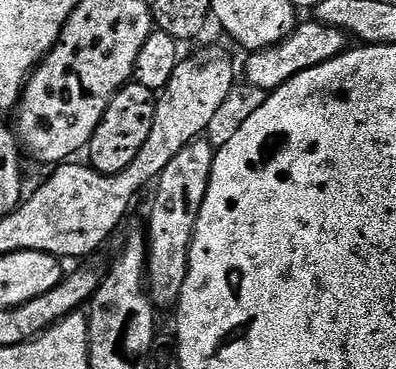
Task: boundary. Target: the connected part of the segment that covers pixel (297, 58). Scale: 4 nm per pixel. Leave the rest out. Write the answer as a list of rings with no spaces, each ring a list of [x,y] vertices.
[[[310,19],[307,23],[300,22],[296,30],[283,42],[265,50],[252,52],[247,57],[249,59],[245,65],[246,77],[244,78],[249,85],[271,93],[283,86],[291,77],[344,54],[349,45],[347,42],[349,37],[346,33],[333,26],[323,25],[316,19]]]

